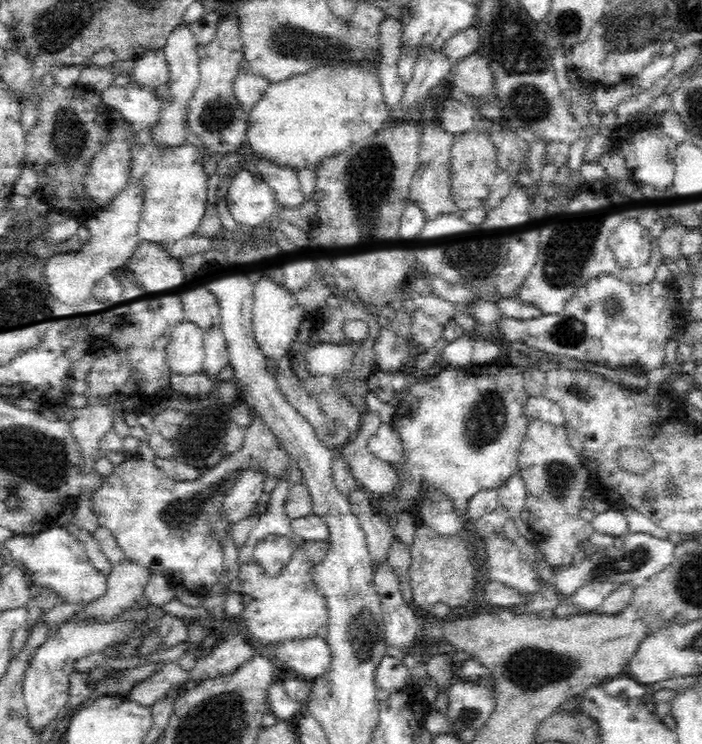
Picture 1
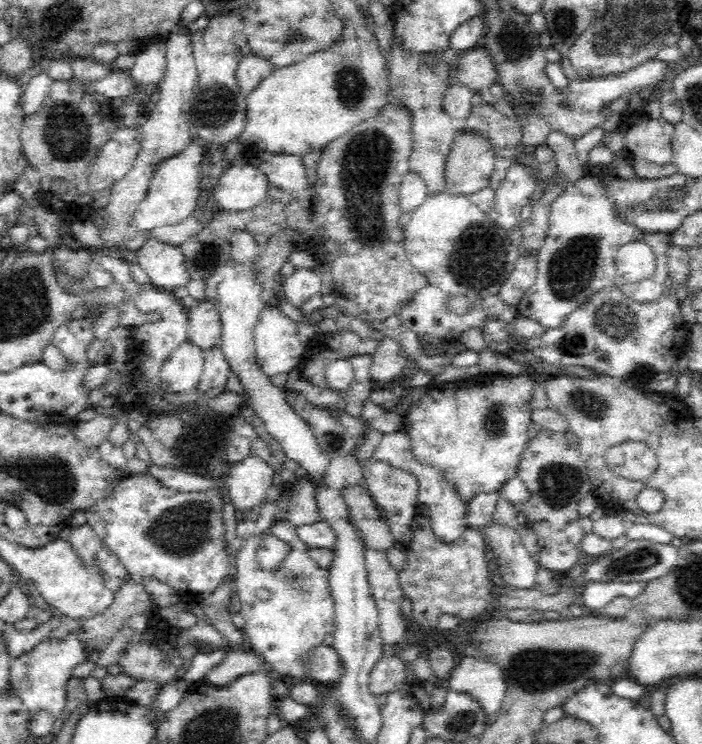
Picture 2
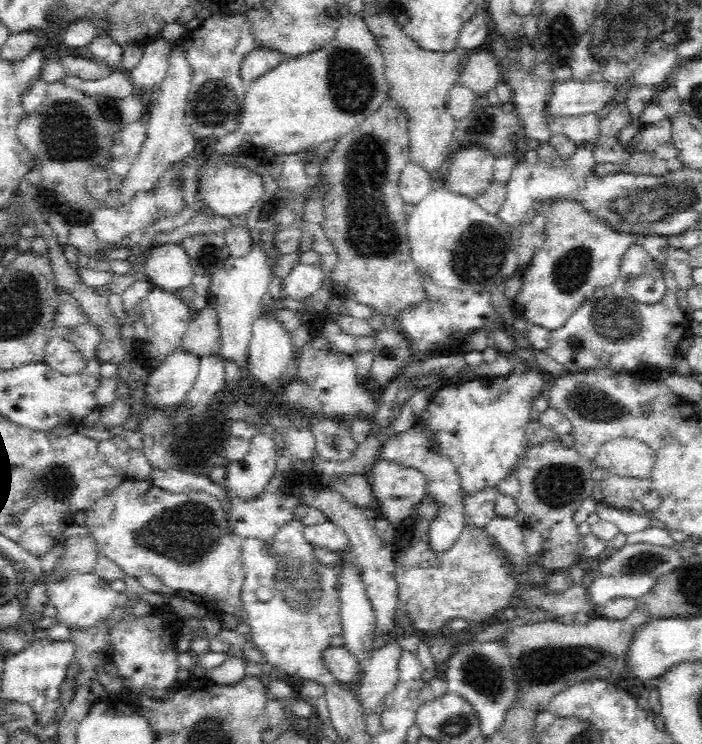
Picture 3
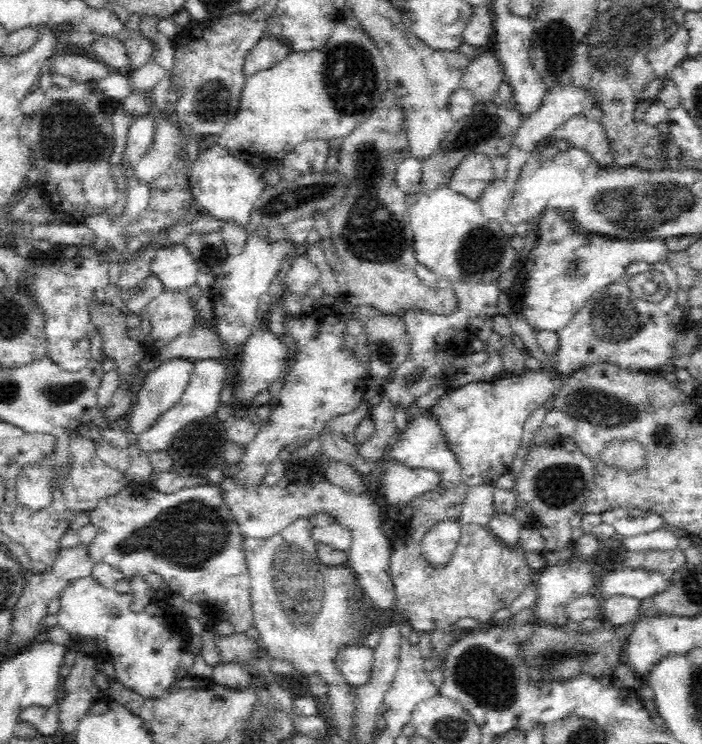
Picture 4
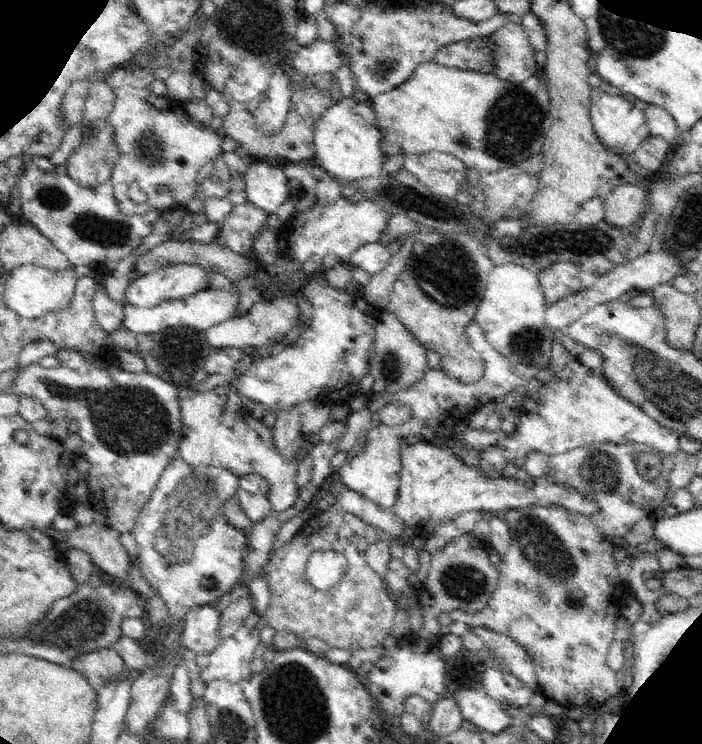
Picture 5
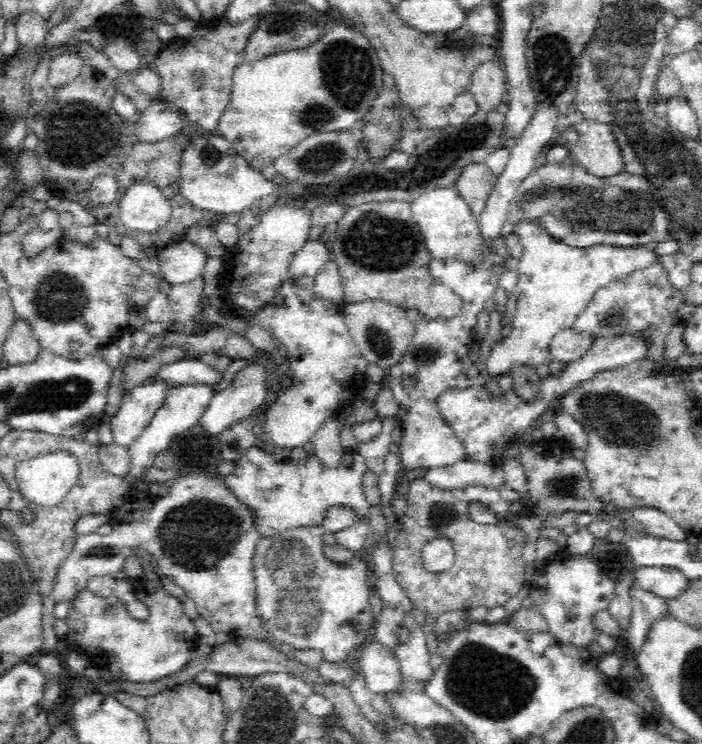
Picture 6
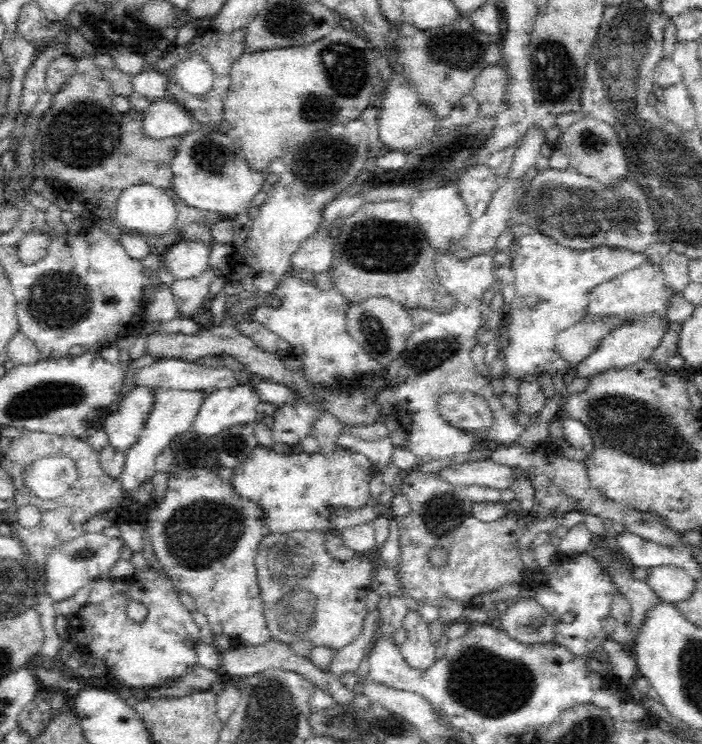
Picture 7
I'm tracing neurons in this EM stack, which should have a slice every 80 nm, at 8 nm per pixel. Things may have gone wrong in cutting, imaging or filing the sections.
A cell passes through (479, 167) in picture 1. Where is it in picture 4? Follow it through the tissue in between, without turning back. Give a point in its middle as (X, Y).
(471, 179)

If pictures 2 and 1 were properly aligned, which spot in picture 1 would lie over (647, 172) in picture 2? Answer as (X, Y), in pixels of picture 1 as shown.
(650, 190)

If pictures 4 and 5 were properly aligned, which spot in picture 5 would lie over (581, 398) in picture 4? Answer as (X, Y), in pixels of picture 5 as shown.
(528, 521)

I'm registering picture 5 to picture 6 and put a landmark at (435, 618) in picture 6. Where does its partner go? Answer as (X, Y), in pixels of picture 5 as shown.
(285, 623)

